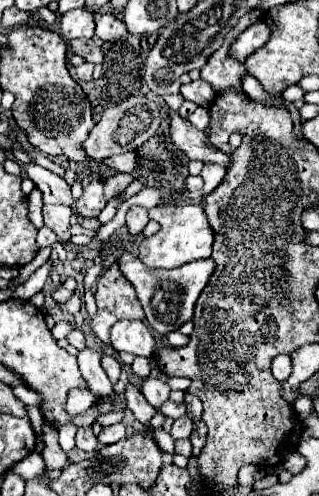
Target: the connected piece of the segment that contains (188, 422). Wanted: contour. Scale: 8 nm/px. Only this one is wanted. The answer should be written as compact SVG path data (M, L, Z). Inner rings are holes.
M183 416L175 419L170 431L171 437L176 439L181 439L189 437L193 431L193 421L188 416Z

